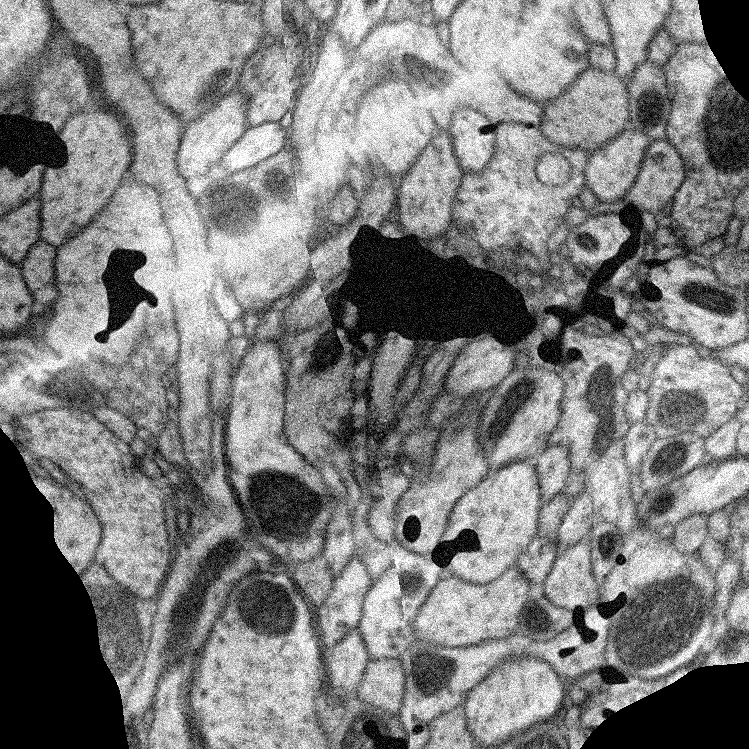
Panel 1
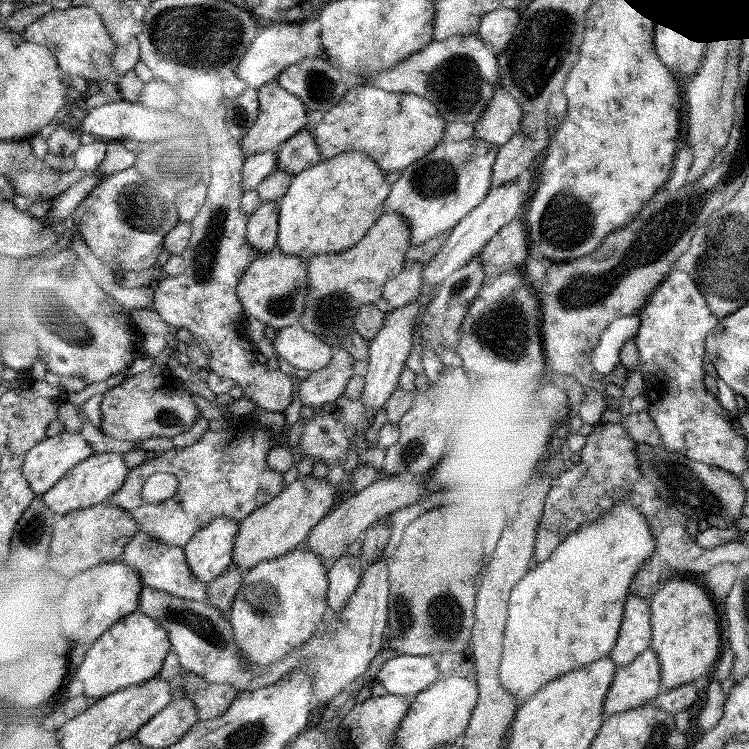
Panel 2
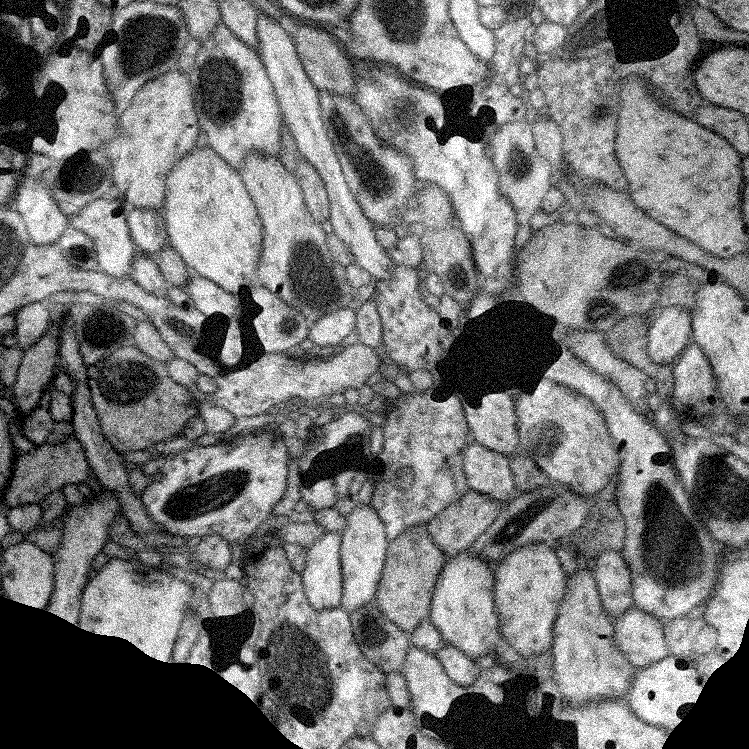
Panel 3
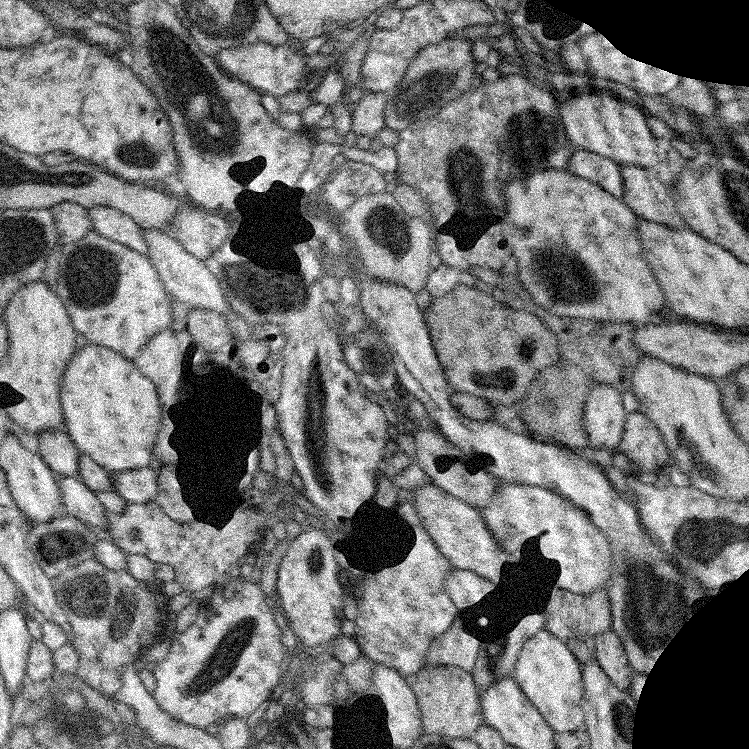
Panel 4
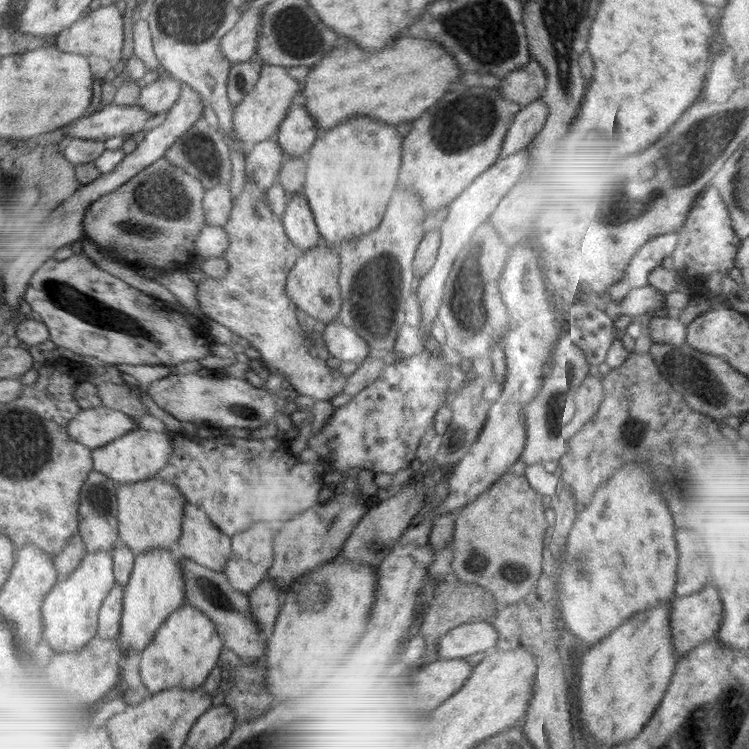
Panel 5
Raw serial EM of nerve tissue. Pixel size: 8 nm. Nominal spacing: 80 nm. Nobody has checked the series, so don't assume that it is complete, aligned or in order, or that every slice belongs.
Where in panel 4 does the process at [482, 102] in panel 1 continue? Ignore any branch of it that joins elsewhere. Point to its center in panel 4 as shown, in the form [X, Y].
[460, 646]

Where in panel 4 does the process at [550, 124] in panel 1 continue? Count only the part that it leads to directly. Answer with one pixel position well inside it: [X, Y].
[451, 702]

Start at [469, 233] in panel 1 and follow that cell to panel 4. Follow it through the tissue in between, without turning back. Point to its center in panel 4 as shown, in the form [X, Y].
[404, 599]

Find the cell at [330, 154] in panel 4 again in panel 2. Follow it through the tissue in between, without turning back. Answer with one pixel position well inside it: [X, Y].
[607, 357]

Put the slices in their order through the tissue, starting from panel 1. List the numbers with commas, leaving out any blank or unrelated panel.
1, 2, 3, 5, 4

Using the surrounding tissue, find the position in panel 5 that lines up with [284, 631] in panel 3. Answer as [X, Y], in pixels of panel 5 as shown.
[34, 413]

